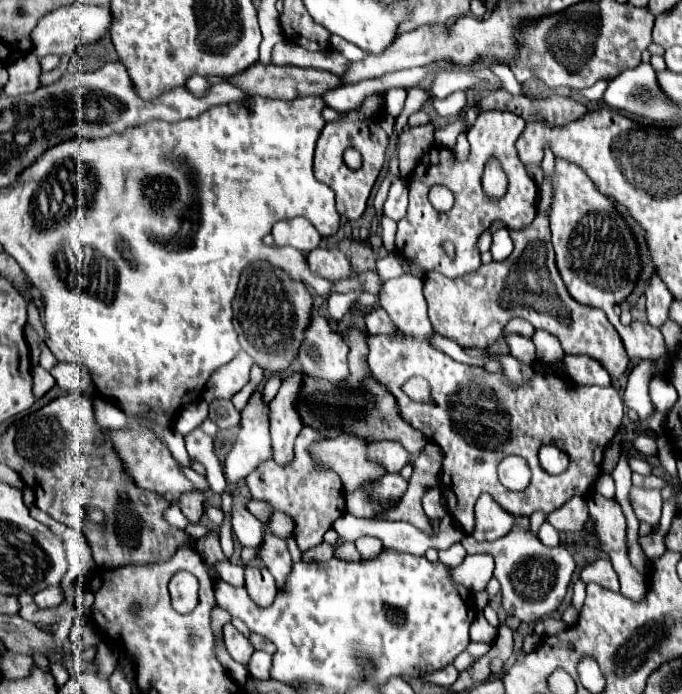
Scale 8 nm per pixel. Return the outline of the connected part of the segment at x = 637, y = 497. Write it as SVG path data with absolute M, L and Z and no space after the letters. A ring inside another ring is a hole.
M632 485L628 499L630 499L630 505L632 505L638 521L644 521L652 527L660 521L660 511L662 511L660 489L648 489L648 487Z

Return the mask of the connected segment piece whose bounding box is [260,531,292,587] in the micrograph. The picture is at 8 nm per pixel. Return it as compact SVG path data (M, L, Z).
M270 531L266 533L266 547L262 547L262 563L268 567L268 571L274 575L276 585L282 587L286 573L290 571L290 563L292 557L288 553L288 547L284 543L284 539L274 537Z

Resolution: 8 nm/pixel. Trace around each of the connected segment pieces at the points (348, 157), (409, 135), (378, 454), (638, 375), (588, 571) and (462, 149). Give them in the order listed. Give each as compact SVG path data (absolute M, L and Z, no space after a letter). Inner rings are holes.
M350 147L344 151L344 163L350 167L350 169L358 169L362 165L362 155L358 149Z
M428 123L400 135L400 175L410 175L422 155L430 149L430 145L434 145L434 131L436 127Z
M374 441L370 443L370 459L382 463L390 473L398 473L410 463L410 454L398 441Z
M640 361L628 377L628 385L624 391L624 403L628 409L634 409L638 417L646 417L652 411L652 401L648 397L648 381L650 381L650 363L652 361Z
M596 559L594 563L590 563L588 567L582 569L582 581L588 583L598 583L610 591L620 591L620 583L618 583L618 573L614 571L610 559Z
M461 133L457 137L456 144L453 148L454 154L458 159L464 161L468 158L470 146L467 140L467 134Z

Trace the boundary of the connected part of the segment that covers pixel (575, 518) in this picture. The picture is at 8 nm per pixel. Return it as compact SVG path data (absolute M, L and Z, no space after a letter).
M572 497L566 505L548 515L548 523L560 533L576 533L583 529L589 518L587 501L584 497Z

